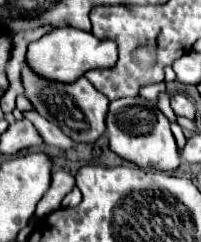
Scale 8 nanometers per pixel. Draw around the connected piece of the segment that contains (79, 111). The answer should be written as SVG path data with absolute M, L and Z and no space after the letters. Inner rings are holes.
M26 66L22 68L22 82L24 82L24 96L32 102L34 110L44 116L48 122L56 124L66 136L70 136L74 142L96 142L106 132L106 112L108 112L108 98L104 94L98 94L94 86L82 76L72 86L54 86L54 82L42 82L42 78L34 78Z

